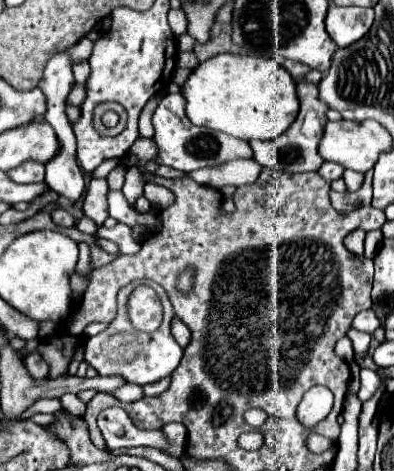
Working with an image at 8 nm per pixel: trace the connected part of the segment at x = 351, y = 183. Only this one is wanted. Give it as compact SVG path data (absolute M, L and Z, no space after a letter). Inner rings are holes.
M346 170L346 172L344 172L344 182L346 188L348 188L348 192L356 192L356 190L362 186L364 176L353 170Z

